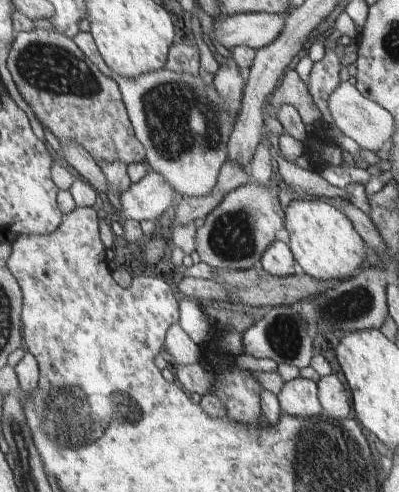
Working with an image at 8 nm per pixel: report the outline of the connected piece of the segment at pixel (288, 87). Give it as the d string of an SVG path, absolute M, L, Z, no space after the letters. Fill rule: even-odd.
M290 68L276 88L276 94L272 98L272 106L276 114L280 112L282 104L292 105L300 114L304 124L314 124L321 120L321 110L315 104L315 100L300 78L300 74L294 68Z

